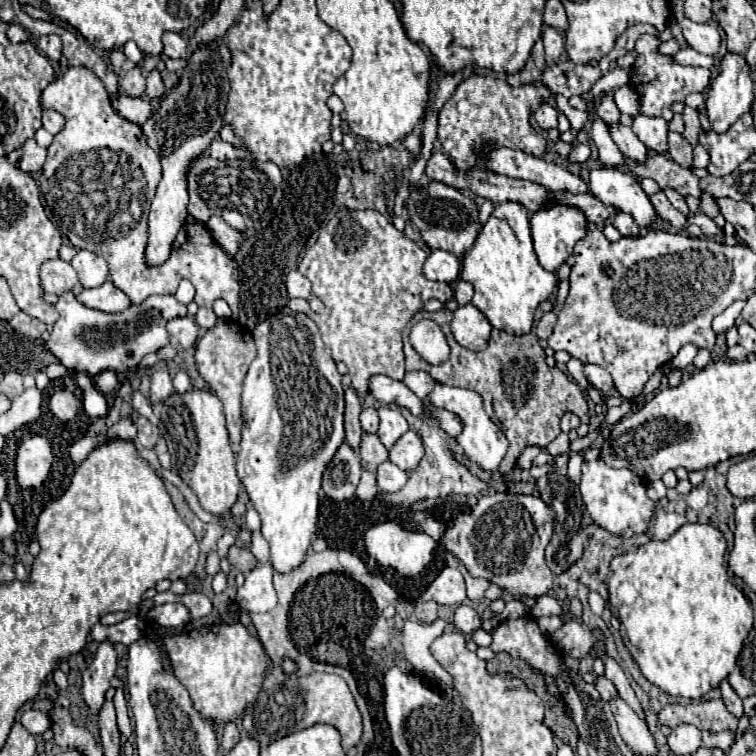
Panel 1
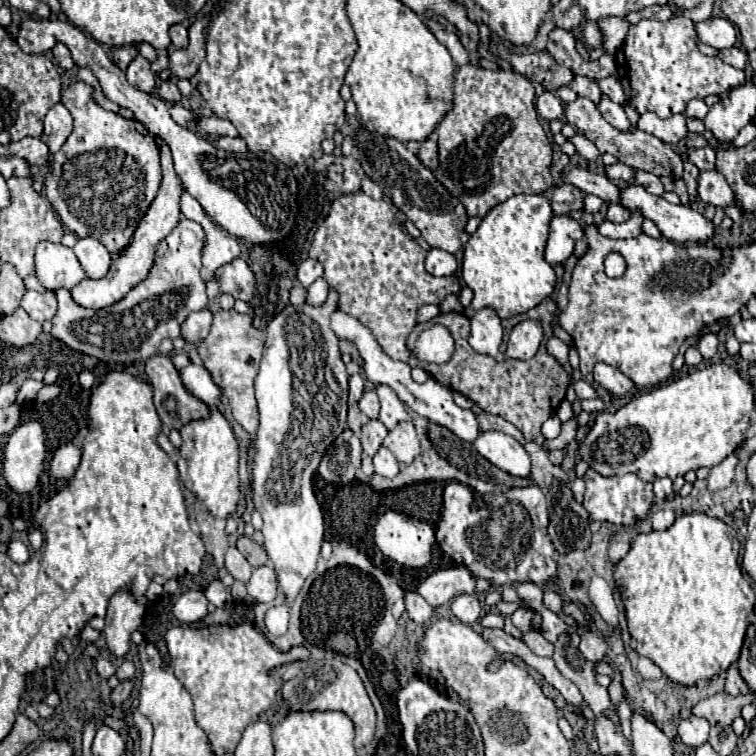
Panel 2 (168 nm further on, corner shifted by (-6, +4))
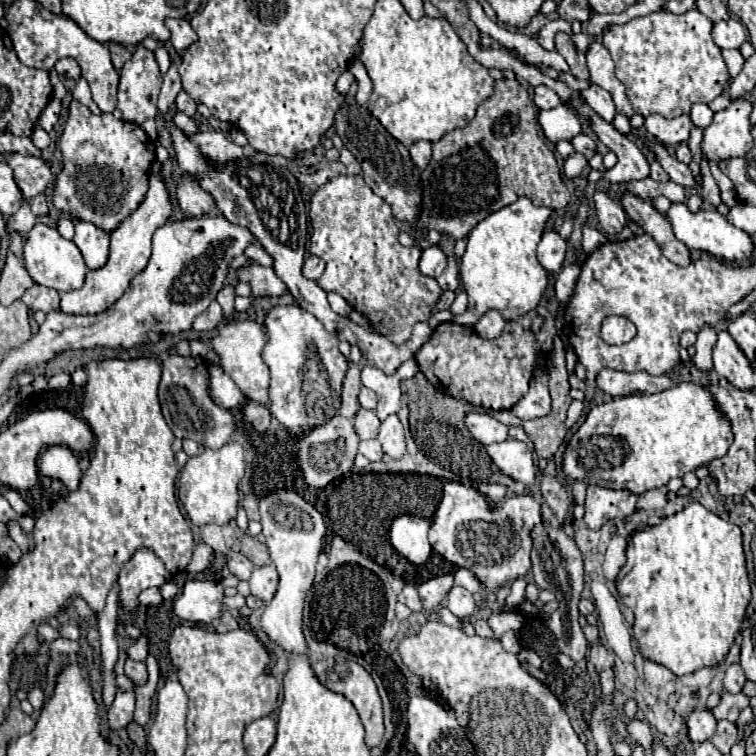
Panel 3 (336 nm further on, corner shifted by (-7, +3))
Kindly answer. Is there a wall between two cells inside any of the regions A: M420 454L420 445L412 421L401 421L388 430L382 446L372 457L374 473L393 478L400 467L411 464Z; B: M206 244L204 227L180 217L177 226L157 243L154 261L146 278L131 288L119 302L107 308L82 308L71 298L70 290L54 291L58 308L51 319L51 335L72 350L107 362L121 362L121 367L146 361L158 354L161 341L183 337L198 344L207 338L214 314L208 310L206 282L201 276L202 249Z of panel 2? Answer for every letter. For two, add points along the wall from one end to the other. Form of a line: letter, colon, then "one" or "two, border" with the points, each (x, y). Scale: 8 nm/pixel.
A: two, border (382, 446), (392, 455), (401, 465)
B: two, border (206, 308), (193, 310), (187, 315), (180, 325), (180, 335)

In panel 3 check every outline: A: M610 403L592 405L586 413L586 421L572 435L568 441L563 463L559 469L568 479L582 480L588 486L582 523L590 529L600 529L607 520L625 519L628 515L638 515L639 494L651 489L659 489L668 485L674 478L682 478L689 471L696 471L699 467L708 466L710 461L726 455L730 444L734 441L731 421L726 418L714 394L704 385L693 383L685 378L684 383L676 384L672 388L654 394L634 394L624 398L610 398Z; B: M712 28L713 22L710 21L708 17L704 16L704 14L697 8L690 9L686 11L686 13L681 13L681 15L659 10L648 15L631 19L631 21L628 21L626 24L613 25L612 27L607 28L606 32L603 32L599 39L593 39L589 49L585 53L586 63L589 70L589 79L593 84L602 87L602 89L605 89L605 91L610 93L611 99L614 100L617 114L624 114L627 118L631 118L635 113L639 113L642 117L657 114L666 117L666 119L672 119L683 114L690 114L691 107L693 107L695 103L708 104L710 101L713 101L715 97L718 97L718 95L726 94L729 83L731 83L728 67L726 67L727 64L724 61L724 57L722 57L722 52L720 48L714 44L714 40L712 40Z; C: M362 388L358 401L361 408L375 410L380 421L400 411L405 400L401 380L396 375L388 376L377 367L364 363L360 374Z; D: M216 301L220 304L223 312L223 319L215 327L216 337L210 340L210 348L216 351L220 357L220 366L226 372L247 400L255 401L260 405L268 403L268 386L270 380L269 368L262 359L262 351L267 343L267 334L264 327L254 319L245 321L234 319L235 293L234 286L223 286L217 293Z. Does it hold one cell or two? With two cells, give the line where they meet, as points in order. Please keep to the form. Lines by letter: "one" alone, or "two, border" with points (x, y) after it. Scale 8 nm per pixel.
A: two, border (588, 485), (590, 483), (616, 489), (629, 489), (638, 494)
B: two, border (599, 38), (610, 55), (614, 74), (622, 83), (625, 96), (635, 112)
C: two, border (362, 386), (366, 386), (376, 395), (375, 410)
D: one

